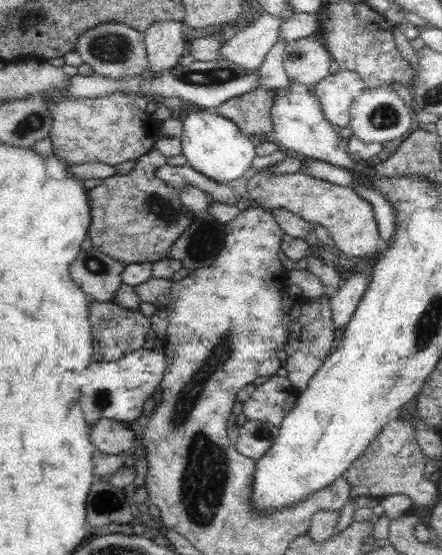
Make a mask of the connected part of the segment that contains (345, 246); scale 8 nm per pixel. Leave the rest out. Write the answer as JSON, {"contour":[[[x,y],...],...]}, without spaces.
{"contour":[[[266,168],[251,178],[247,190],[249,199],[265,211],[289,210],[308,223],[323,225],[331,232],[335,243],[334,251],[343,257],[358,260],[381,249],[382,241],[372,205],[356,195],[349,186],[338,187],[303,172],[277,176],[269,173]]]}

